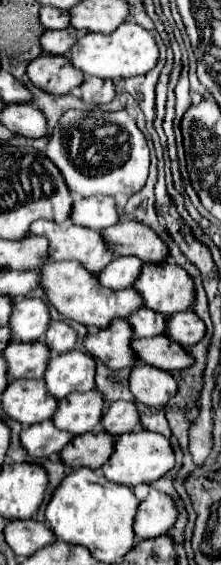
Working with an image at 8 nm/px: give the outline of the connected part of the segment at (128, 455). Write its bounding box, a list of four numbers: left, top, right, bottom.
[101,429,175,487]

